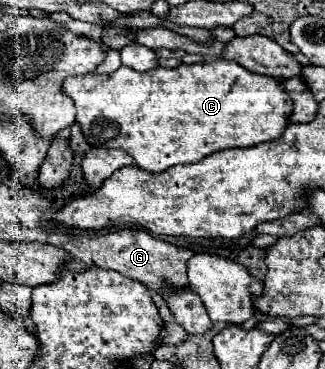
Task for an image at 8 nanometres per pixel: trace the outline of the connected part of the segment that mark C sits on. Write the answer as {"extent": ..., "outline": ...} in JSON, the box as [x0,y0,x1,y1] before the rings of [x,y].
{"extent":[63,58,291,174],"outline":[[[215,58],[199,64],[179,64],[177,68],[157,66],[149,72],[135,72],[121,66],[113,74],[71,76],[63,84],[65,94],[75,102],[77,122],[87,142],[95,148],[121,148],[129,152],[135,164],[147,172],[159,174],[175,164],[199,162],[205,156],[225,148],[249,148],[261,142],[281,138],[291,116],[291,98],[281,80],[245,70],[241,64]]]}

